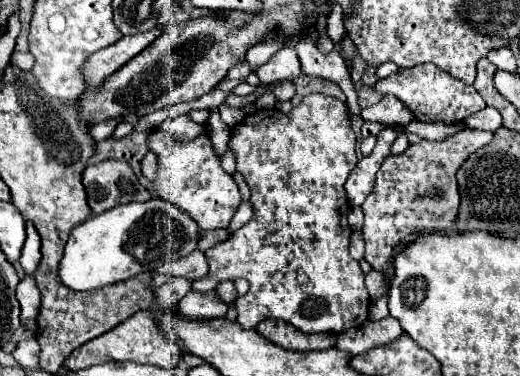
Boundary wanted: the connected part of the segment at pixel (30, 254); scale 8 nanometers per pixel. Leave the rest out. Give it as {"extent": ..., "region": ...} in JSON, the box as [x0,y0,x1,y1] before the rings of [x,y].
{"extent":[19,225,41,277],"region":[[[27,225],[27,241],[25,241],[25,247],[23,247],[21,259],[19,259],[25,275],[33,277],[35,269],[39,267],[39,261],[41,261],[41,237],[39,237],[35,225]]]}

